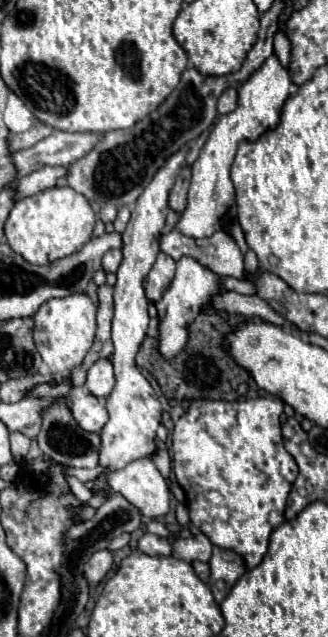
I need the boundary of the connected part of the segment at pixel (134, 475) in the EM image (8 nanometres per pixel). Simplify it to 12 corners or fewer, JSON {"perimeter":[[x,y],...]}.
{"perimeter":[[150,457],[108,483],[146,517],[170,511],[168,485]]}

